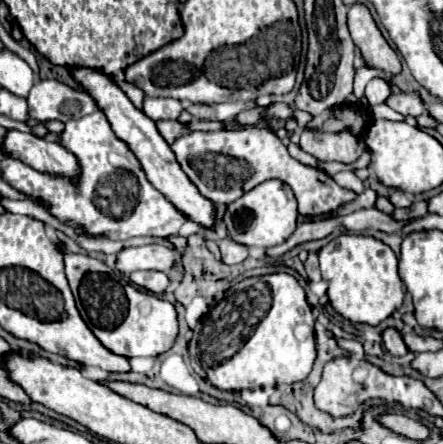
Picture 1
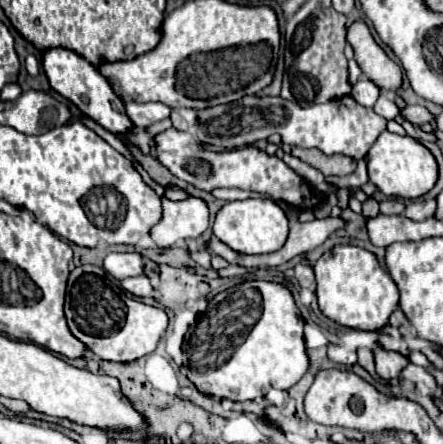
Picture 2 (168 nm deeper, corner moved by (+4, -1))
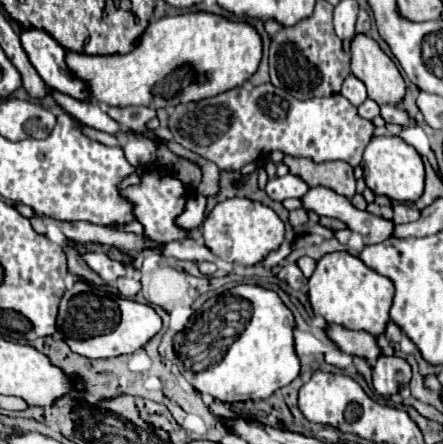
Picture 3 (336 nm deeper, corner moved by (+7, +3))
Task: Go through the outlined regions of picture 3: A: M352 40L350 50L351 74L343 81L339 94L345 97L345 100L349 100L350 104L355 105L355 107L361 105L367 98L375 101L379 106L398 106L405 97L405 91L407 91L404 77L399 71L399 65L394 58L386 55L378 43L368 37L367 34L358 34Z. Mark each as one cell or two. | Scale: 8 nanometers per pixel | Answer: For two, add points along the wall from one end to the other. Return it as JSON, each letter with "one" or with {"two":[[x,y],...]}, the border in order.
{"A":{"two":[[351,74],[364,84],[367,97]]}}

